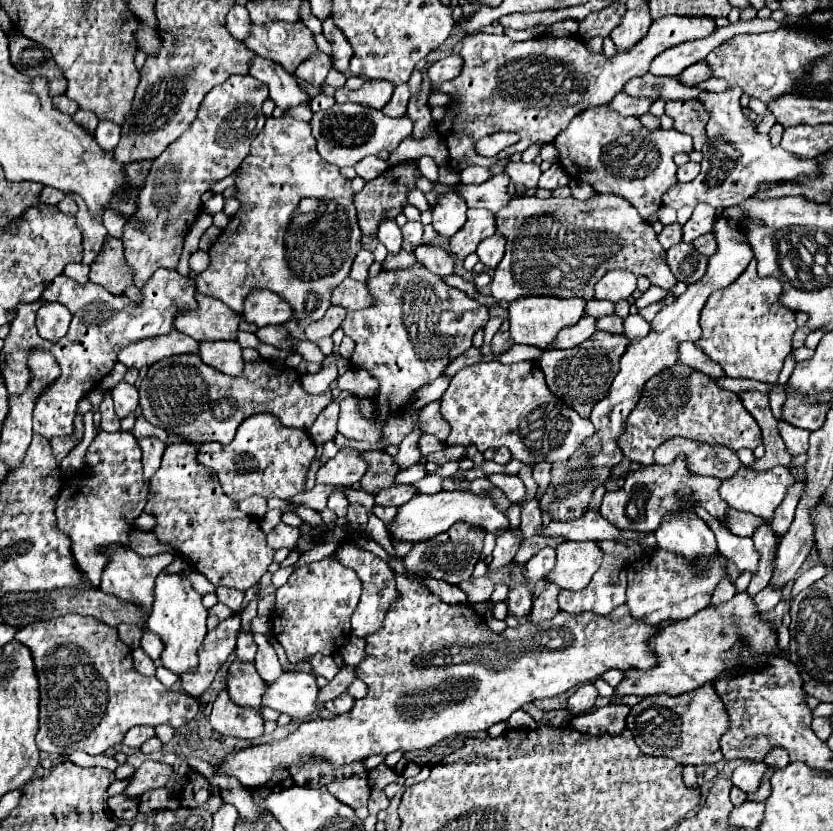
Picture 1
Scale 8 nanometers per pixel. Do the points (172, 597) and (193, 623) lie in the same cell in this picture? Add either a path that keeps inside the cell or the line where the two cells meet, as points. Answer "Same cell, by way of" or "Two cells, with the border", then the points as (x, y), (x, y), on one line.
Same cell, by way of (188, 607)

